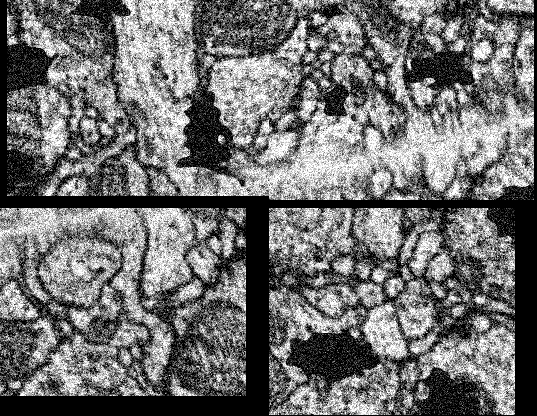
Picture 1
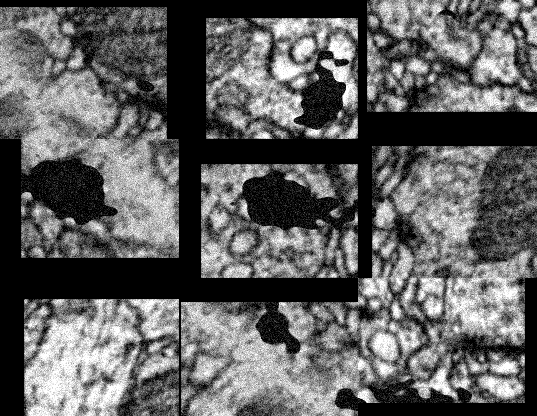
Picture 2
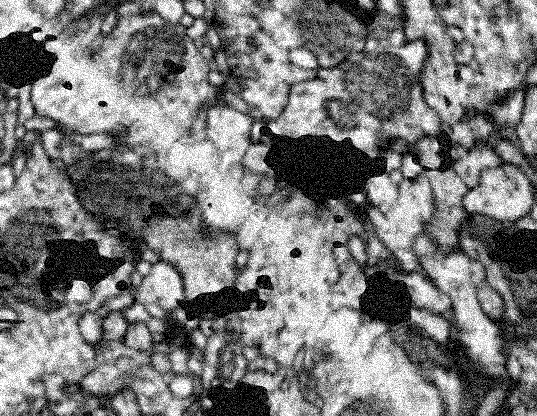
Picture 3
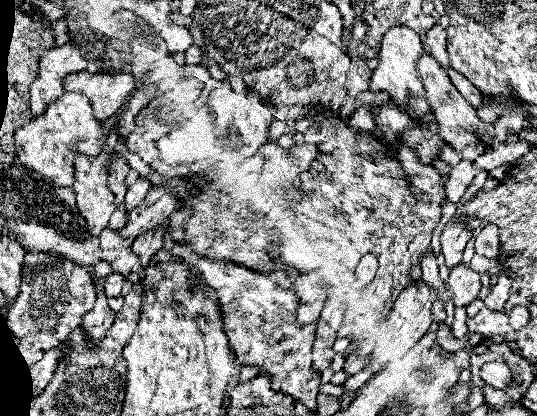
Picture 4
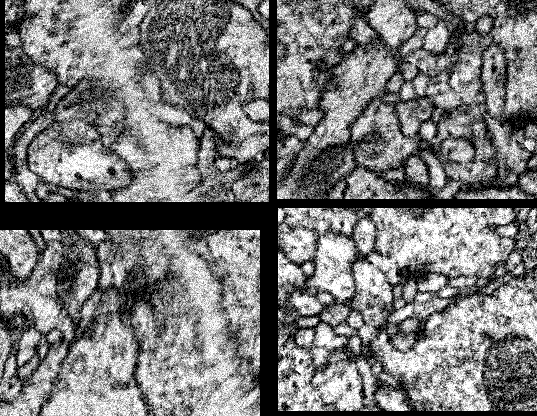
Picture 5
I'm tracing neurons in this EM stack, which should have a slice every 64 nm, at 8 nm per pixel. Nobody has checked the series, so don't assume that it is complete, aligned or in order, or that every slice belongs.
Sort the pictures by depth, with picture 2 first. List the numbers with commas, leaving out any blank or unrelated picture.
2, 4, 5, 1, 3

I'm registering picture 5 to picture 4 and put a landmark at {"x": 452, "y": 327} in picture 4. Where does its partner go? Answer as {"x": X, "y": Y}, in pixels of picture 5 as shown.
{"x": 407, "y": 100}

